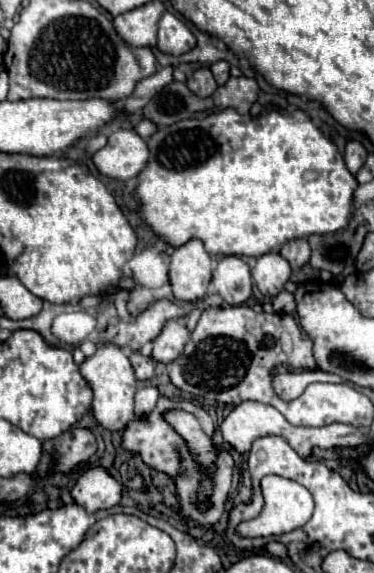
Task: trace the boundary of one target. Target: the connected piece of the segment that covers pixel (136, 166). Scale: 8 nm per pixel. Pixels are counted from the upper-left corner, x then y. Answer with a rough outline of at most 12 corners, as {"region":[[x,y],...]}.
{"region":[[117,129],[93,155],[101,175],[139,175],[147,145],[133,129]]}

